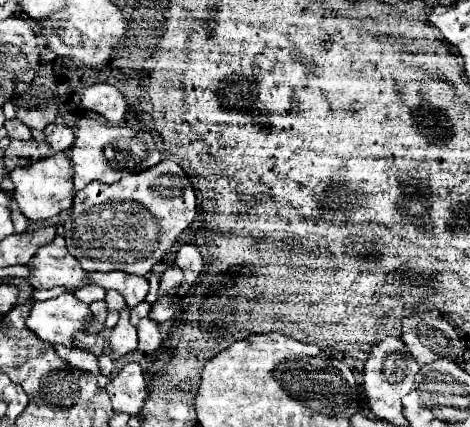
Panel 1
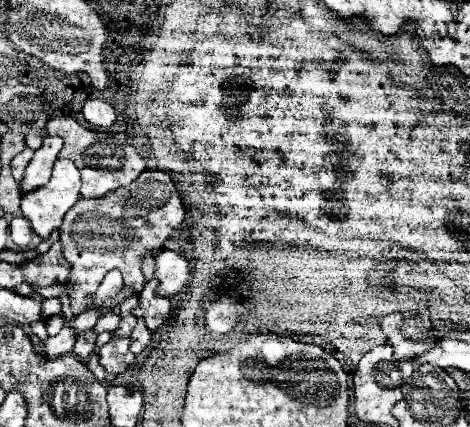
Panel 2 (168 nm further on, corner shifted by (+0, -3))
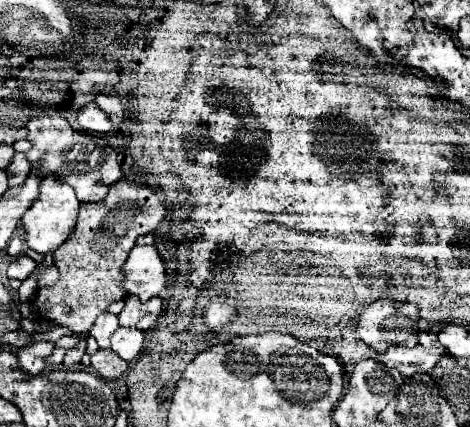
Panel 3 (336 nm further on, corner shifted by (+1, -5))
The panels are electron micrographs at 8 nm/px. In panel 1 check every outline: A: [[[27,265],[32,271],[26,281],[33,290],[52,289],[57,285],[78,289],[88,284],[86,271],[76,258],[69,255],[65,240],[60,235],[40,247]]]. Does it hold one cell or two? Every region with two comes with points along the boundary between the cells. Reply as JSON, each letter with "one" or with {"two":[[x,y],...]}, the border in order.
{"A":"one"}

